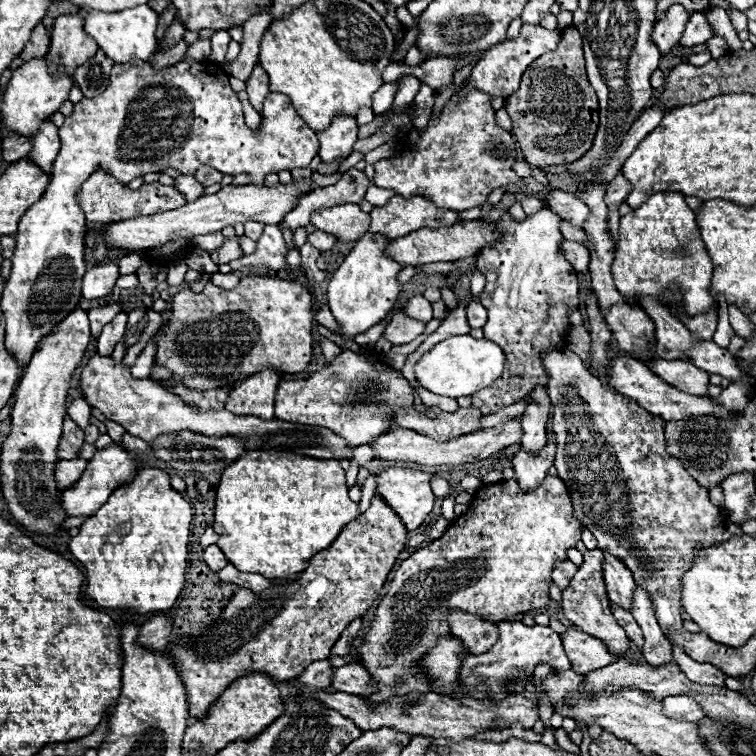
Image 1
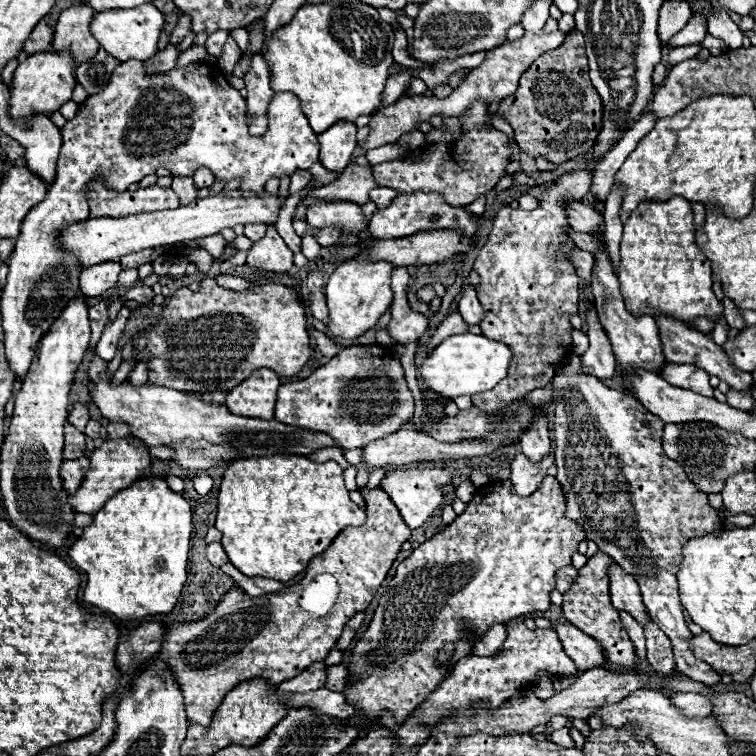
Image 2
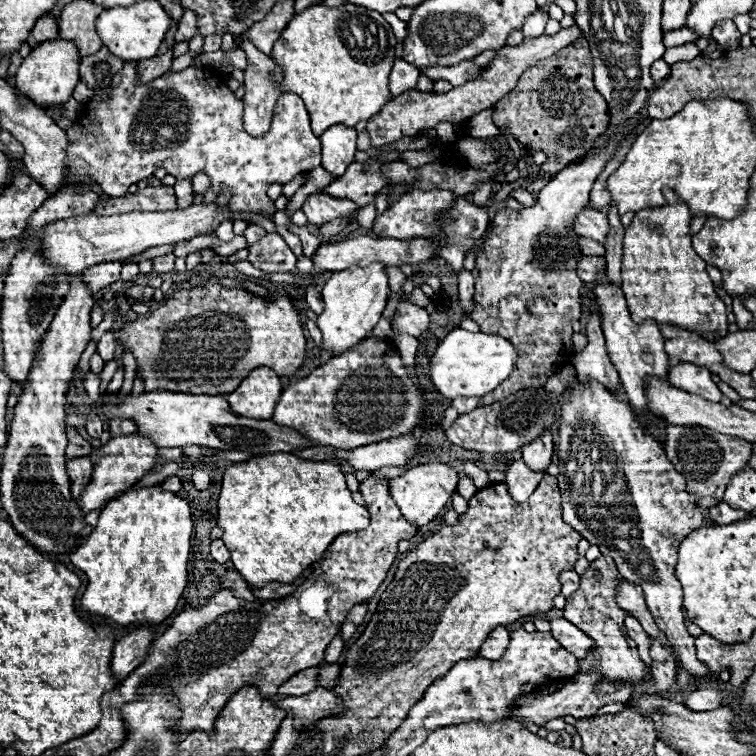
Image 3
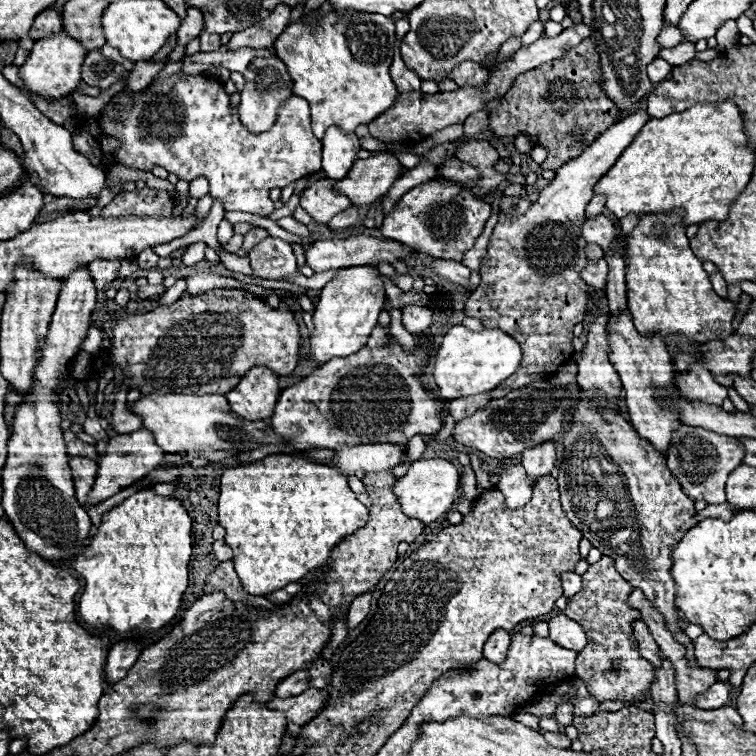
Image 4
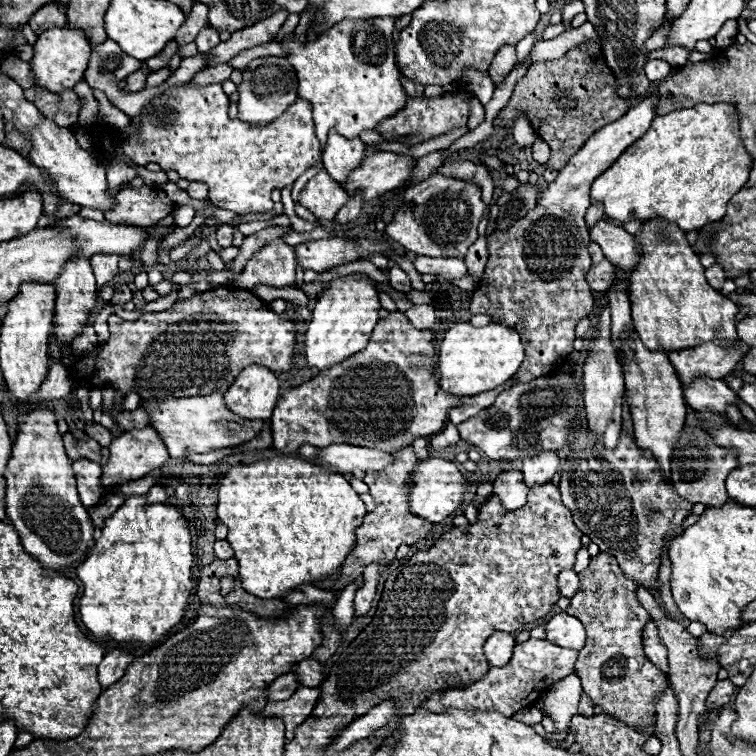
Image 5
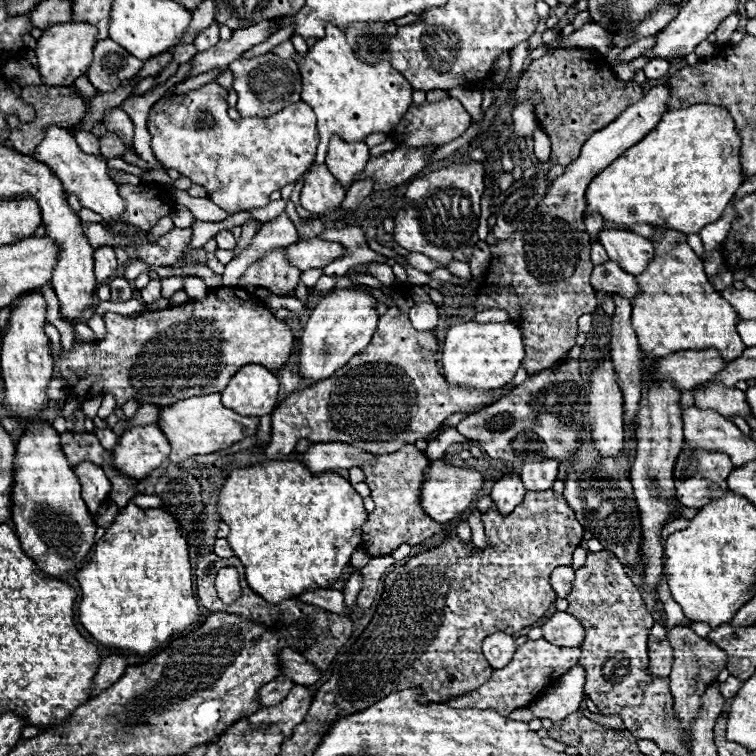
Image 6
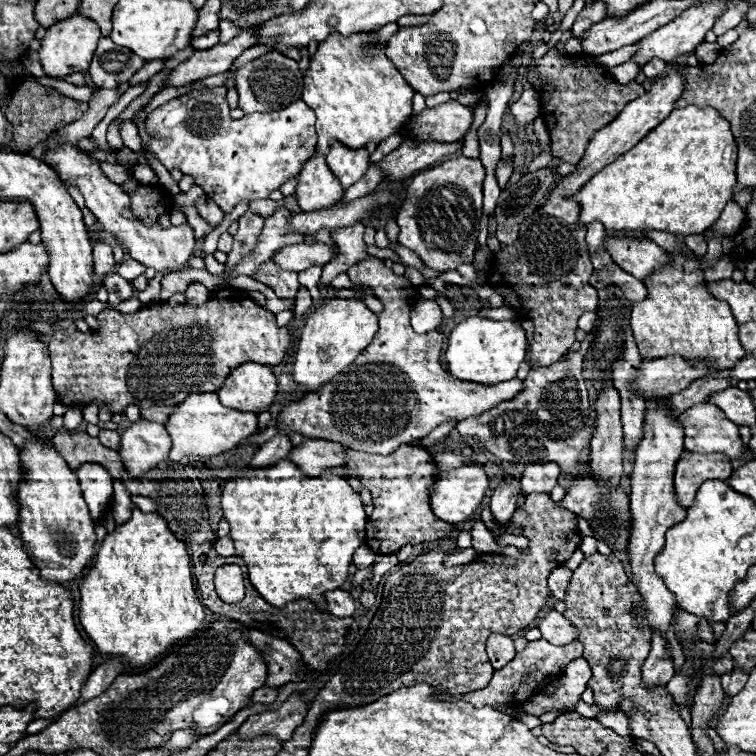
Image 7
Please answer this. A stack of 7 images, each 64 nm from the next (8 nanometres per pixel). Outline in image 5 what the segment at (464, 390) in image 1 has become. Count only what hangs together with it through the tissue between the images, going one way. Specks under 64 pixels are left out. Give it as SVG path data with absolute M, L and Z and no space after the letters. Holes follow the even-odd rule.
M456 322L450 330L446 330L438 356L442 388L458 396L476 396L508 382L524 360L524 348L516 330L508 326L492 322L488 326L476 328L468 322Z

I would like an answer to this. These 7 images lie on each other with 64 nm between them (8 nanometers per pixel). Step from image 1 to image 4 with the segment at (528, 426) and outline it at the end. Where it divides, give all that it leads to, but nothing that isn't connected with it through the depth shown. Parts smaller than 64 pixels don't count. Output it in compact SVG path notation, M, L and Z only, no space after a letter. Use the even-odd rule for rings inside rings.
M546 442L538 448L524 450L522 454L522 466L526 468L526 474L532 482L538 482L540 478L548 476L552 468L556 466L556 450L552 442Z

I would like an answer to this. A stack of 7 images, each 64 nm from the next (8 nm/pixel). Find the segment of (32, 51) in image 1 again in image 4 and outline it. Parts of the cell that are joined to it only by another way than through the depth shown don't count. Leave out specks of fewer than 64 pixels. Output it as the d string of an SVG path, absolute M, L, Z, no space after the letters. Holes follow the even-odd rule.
M48 8L44 12L40 12L34 22L32 22L32 28L30 28L30 36L34 40L40 40L52 32L60 32L62 30L62 16L58 10L54 8Z

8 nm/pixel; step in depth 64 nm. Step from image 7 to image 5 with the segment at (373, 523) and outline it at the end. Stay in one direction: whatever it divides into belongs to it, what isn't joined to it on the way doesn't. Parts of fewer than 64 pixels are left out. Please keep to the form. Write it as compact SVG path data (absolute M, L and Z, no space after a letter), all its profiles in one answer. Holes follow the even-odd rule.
M406 446L394 454L392 462L384 470L366 472L364 482L370 486L370 494L376 500L376 508L364 516L362 526L356 530L356 538L358 538L356 546L346 556L344 566L338 572L338 582L334 586L334 594L340 594L344 590L344 586L350 582L356 582L358 586L362 586L364 584L362 572L370 562L392 562L400 544L412 546L412 544L420 542L422 538L426 538L426 534L430 534L434 524L412 514L410 504L408 504L410 476L412 476L418 462L420 462L420 458L416 458L414 448Z

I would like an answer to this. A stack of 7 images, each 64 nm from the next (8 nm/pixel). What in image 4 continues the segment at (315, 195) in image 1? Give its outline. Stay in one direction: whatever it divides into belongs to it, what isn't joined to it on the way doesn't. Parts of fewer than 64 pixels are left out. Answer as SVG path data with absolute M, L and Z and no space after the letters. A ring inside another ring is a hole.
M382 152L366 160L356 160L346 178L334 182L334 188L340 194L348 196L356 206L372 204L376 198L384 196L392 188L400 174L400 160L390 152Z

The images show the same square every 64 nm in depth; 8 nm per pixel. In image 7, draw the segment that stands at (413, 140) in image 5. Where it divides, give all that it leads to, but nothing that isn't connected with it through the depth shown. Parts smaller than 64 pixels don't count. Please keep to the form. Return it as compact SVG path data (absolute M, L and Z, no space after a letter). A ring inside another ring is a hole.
M450 100L436 108L426 108L414 120L412 130L408 130L408 134L416 142L454 142L468 132L471 124L472 110L456 100Z

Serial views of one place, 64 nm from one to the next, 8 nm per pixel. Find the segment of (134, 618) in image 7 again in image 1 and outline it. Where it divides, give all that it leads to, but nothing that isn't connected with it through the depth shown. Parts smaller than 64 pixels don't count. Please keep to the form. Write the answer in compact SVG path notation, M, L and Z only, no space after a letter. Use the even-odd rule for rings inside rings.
M142 468L136 478L116 490L112 498L80 526L80 534L68 544L70 554L86 568L86 598L94 600L102 608L146 614L170 610L184 586L188 538L190 538L190 504L180 492L172 490L170 476L158 468ZM154 554L162 554L162 562L156 562Z

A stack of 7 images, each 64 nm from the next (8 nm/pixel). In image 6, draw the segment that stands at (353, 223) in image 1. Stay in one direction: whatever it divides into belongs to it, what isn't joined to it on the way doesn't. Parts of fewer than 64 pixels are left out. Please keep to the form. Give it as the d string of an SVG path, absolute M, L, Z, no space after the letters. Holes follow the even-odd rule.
M312 164L308 168L308 176L304 178L304 186L300 192L300 204L312 214L328 216L334 214L340 202L344 200L346 190L340 182L330 174L330 170L322 164Z

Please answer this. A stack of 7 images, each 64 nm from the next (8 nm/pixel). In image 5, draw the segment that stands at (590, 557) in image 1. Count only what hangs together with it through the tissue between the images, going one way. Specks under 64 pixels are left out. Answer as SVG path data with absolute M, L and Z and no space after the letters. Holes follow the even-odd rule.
M600 552L588 568L578 574L578 592L570 598L568 614L580 618L586 628L586 646L576 660L576 674L582 680L584 694L592 698L604 714L614 716L628 726L656 734L656 700L666 690L666 676L648 662L642 646L642 630L650 614L636 598L636 584L624 576L616 558Z

